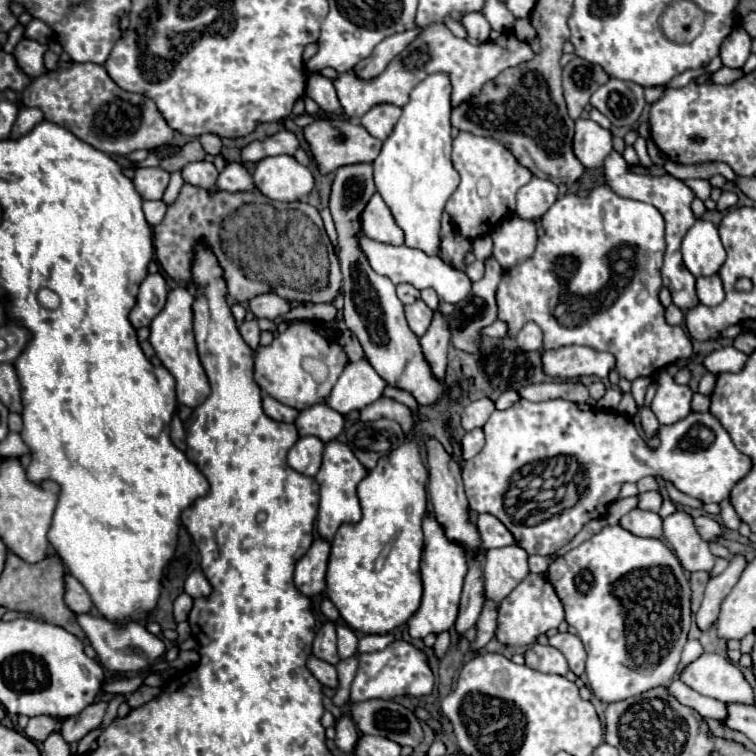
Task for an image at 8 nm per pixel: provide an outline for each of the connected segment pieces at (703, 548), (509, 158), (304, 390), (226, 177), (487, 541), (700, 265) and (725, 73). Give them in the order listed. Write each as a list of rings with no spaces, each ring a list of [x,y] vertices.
[[[677,511],[671,517],[663,519],[663,537],[673,547],[683,569],[711,573],[715,565],[715,557],[709,551],[707,541],[703,541],[697,535],[691,515]]]
[[[459,133],[453,141],[451,163],[459,173],[459,187],[447,201],[445,211],[451,215],[453,225],[459,235],[465,239],[477,239],[489,235],[497,223],[515,213],[515,193],[519,187],[531,181],[533,173],[527,167],[521,167],[511,151],[495,139],[477,137],[471,133]]]
[[[295,321],[287,327],[287,331],[279,333],[271,345],[257,347],[253,379],[261,387],[261,391],[271,395],[279,403],[301,411],[315,403],[325,403],[345,363],[347,357],[333,339],[325,339],[317,335],[311,325]]]
[[[227,163],[227,167],[219,173],[219,179],[217,179],[215,187],[219,191],[231,191],[231,193],[255,189],[251,173],[241,163]]]
[[[483,513],[477,517],[477,529],[481,535],[481,547],[485,551],[495,549],[495,547],[507,547],[515,543],[513,535],[509,535],[509,529],[497,517],[489,513]]]
[[[697,219],[687,231],[683,245],[683,263],[695,275],[715,275],[725,261],[725,249],[721,245],[717,227],[711,221]]]
[[[721,67],[717,73],[713,73],[711,81],[713,83],[733,83],[743,75],[741,69],[731,69],[731,67]]]

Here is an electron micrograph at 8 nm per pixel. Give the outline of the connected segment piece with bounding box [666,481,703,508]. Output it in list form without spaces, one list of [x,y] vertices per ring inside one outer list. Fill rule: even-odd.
[[[666,481],[666,488],[669,494],[670,499],[683,506],[688,506],[691,508],[702,508],[703,503],[695,498],[685,496],[684,493],[680,492],[678,489],[676,489],[673,484],[669,481]]]

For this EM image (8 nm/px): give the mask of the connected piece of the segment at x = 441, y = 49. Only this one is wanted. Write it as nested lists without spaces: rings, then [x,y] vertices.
[[[431,23],[421,31],[421,35],[401,55],[397,55],[385,67],[385,71],[381,75],[377,75],[373,79],[361,79],[353,71],[345,71],[333,79],[333,85],[337,89],[337,97],[339,97],[341,105],[345,107],[345,115],[353,121],[353,119],[361,119],[373,105],[379,105],[379,103],[391,103],[391,105],[403,107],[409,99],[409,91],[417,83],[421,83],[421,79],[425,79],[431,73],[445,71],[451,75],[451,83],[453,83],[451,101],[453,101],[453,107],[457,107],[459,103],[477,95],[479,89],[487,81],[497,77],[503,69],[515,67],[531,57],[533,57],[531,47],[527,43],[519,41],[511,31],[503,33],[495,41],[471,43],[467,39],[457,39],[445,27],[445,23]]]

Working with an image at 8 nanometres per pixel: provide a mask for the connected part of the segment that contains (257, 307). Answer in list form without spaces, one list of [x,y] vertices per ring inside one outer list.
[[[265,293],[249,299],[249,309],[255,317],[265,317],[269,321],[275,321],[279,315],[285,315],[289,309],[299,307],[299,303],[289,303],[281,299],[277,293]]]

